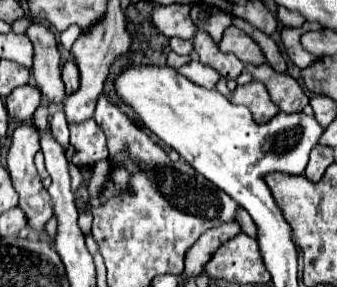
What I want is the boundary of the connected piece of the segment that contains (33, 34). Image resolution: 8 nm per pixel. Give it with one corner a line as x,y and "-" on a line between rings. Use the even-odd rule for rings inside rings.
29,24
25,36
31,40
35,48
33,56
33,78
39,86
39,90
51,100
51,102
61,102
65,98
65,88
61,80
61,70
59,70
59,50
55,36
41,24

